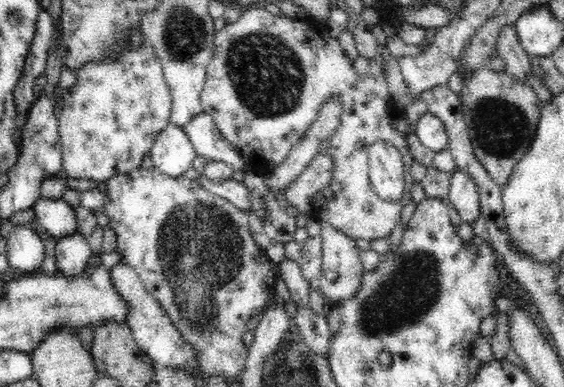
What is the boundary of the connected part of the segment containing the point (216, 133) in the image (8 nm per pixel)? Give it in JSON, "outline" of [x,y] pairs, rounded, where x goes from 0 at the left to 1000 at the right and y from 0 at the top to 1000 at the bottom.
{"outline":[[[355,289],[326,326],[326,339],[333,346],[349,401],[360,403],[367,416],[399,419],[415,442],[436,442],[436,408],[418,377],[399,362],[371,292]]]}

